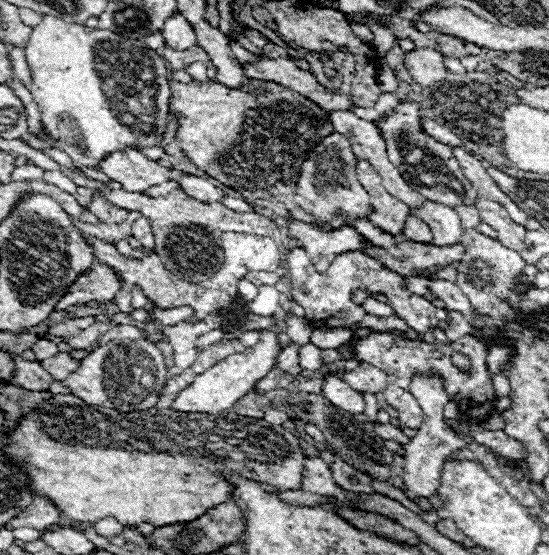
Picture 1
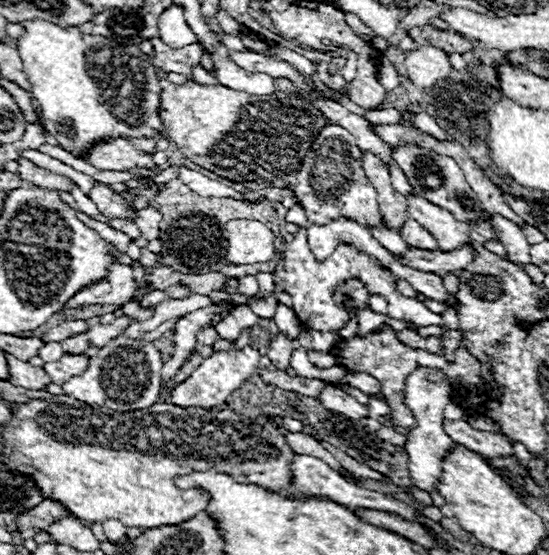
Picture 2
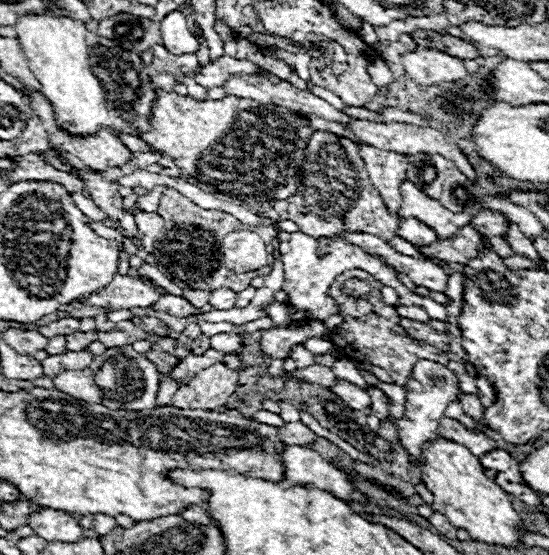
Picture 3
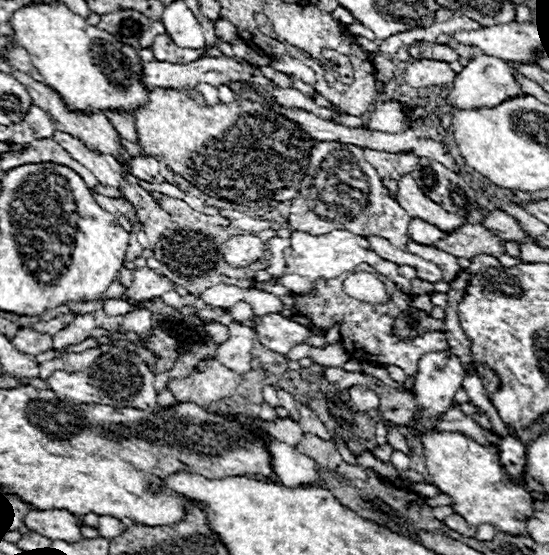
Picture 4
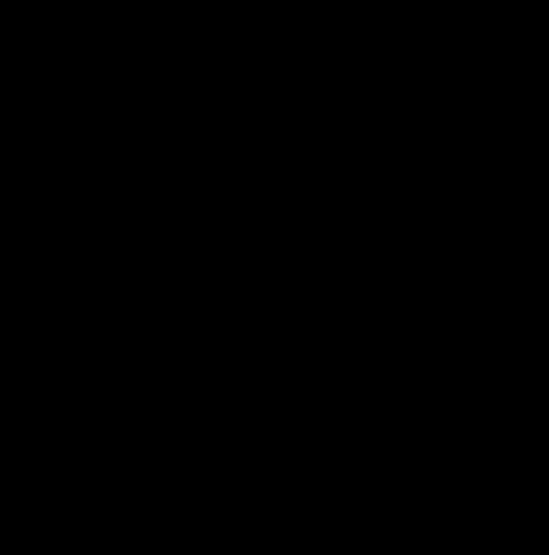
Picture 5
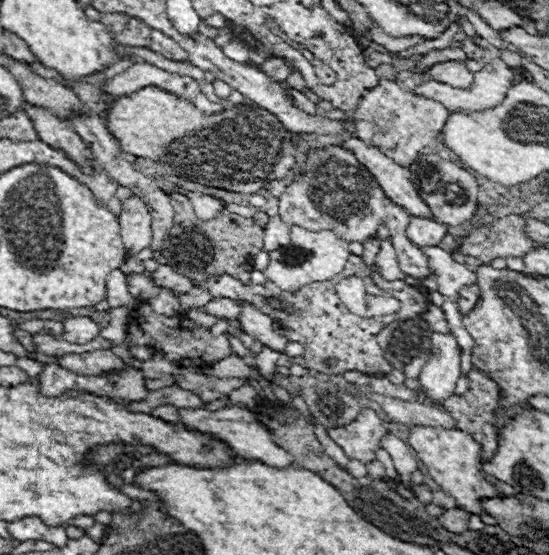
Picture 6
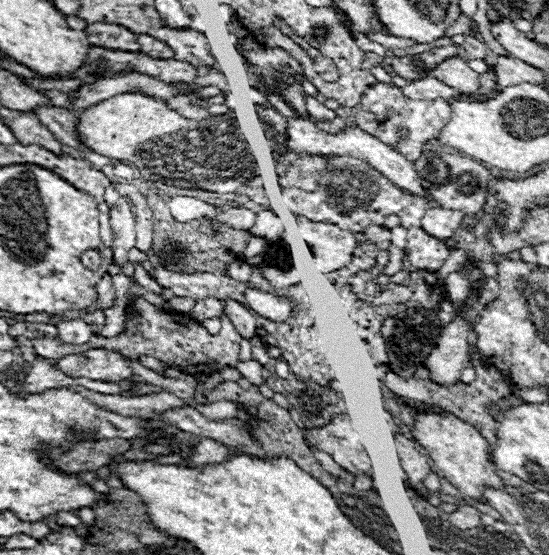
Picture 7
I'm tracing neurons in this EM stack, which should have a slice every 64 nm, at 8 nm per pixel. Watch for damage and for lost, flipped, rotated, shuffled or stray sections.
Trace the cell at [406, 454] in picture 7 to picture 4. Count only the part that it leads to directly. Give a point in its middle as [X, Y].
[395, 437]

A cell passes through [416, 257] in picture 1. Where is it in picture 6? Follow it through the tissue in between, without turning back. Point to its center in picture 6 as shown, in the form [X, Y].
[505, 237]

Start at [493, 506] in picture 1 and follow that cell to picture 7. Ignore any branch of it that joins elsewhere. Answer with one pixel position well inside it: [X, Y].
[461, 452]

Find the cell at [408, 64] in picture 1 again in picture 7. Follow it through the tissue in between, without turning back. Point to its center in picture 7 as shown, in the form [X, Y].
[456, 73]

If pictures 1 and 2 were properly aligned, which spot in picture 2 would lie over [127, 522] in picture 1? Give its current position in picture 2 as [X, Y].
[131, 525]

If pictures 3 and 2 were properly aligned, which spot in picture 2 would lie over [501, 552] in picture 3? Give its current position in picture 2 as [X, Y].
[516, 552]

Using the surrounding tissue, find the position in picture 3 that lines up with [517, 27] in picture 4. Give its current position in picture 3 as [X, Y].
[545, 30]

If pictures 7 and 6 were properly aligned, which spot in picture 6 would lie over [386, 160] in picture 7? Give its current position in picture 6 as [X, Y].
[379, 163]

